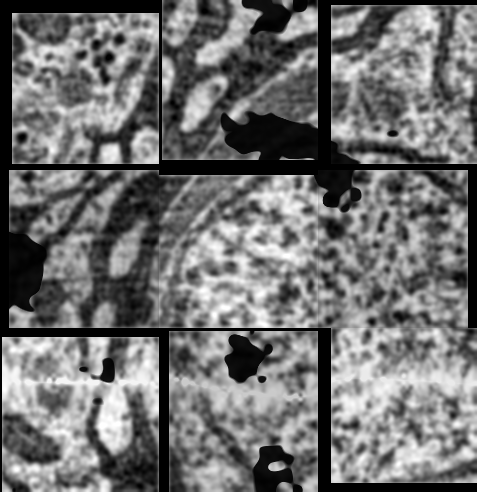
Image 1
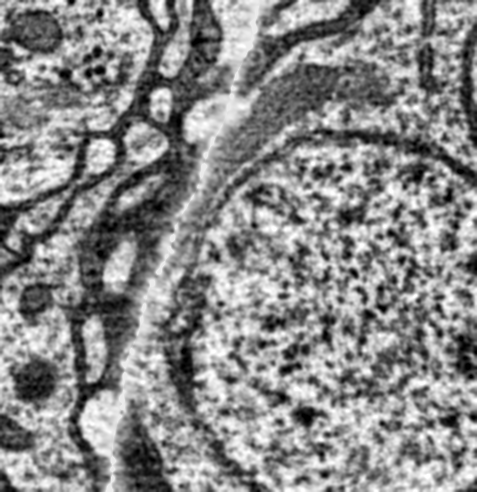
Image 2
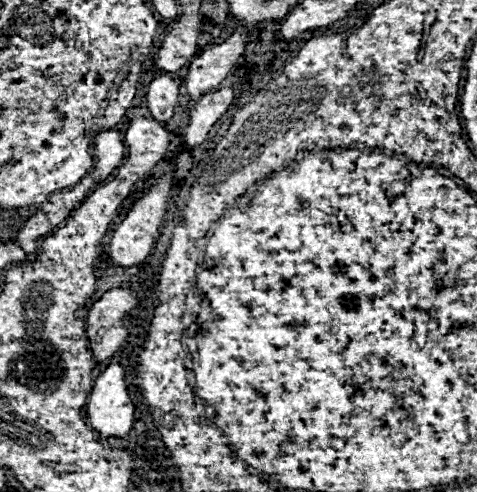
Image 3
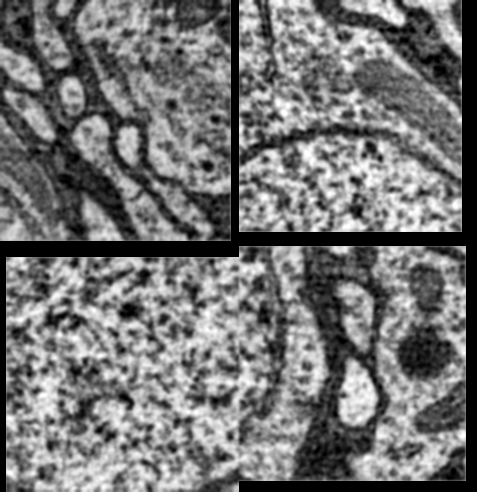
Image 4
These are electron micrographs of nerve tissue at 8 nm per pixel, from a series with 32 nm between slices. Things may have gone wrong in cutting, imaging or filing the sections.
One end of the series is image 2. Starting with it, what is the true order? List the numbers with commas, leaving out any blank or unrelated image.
2, 1, 4, 3

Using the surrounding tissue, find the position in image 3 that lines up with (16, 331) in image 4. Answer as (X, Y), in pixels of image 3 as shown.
(462, 323)

